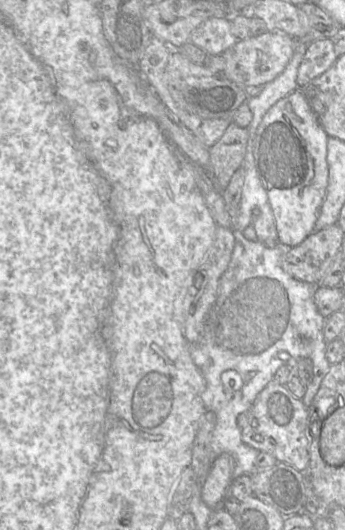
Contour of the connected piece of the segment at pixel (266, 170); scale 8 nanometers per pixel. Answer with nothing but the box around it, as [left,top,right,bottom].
[255,87,328,246]

